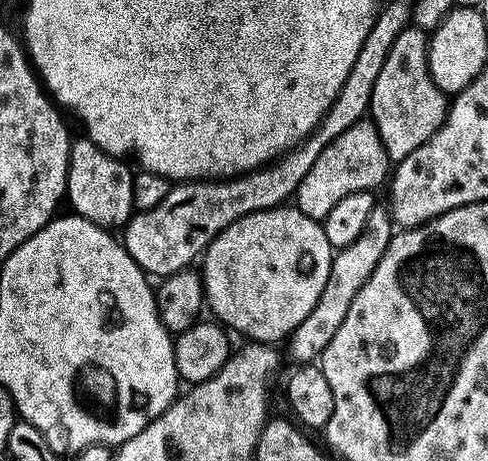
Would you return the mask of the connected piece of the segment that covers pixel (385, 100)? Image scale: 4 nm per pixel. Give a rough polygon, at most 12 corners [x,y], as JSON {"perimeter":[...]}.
{"perimeter":[[407,26],[368,118],[394,164],[445,124],[429,35]]}

